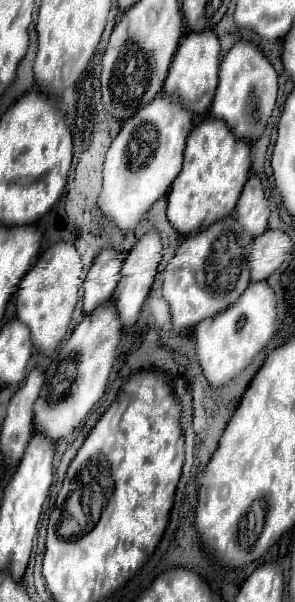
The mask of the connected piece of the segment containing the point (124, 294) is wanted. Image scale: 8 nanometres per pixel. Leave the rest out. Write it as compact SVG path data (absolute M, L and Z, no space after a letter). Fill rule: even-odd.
M148 230L134 246L132 250L128 252L124 264L122 264L122 278L118 282L118 288L116 288L116 308L120 312L120 320L124 326L134 326L134 322L138 320L138 314L140 314L140 308L150 292L150 286L154 282L154 276L156 276L156 268L160 264L160 258L162 258L162 240L160 240L160 234L156 230Z

